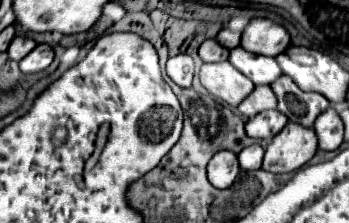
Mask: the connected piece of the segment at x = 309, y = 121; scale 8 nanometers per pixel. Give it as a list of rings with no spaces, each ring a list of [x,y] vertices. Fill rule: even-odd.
[[[282,74],[280,80],[276,80],[270,88],[278,98],[278,110],[302,126],[312,126],[316,116],[330,106],[322,94],[300,90],[286,74]]]

